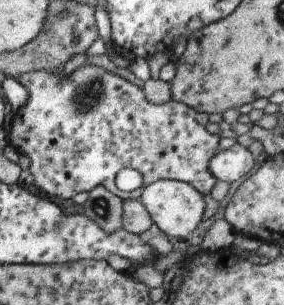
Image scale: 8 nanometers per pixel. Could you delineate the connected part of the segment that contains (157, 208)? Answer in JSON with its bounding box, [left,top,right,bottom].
[137,179,204,237]

